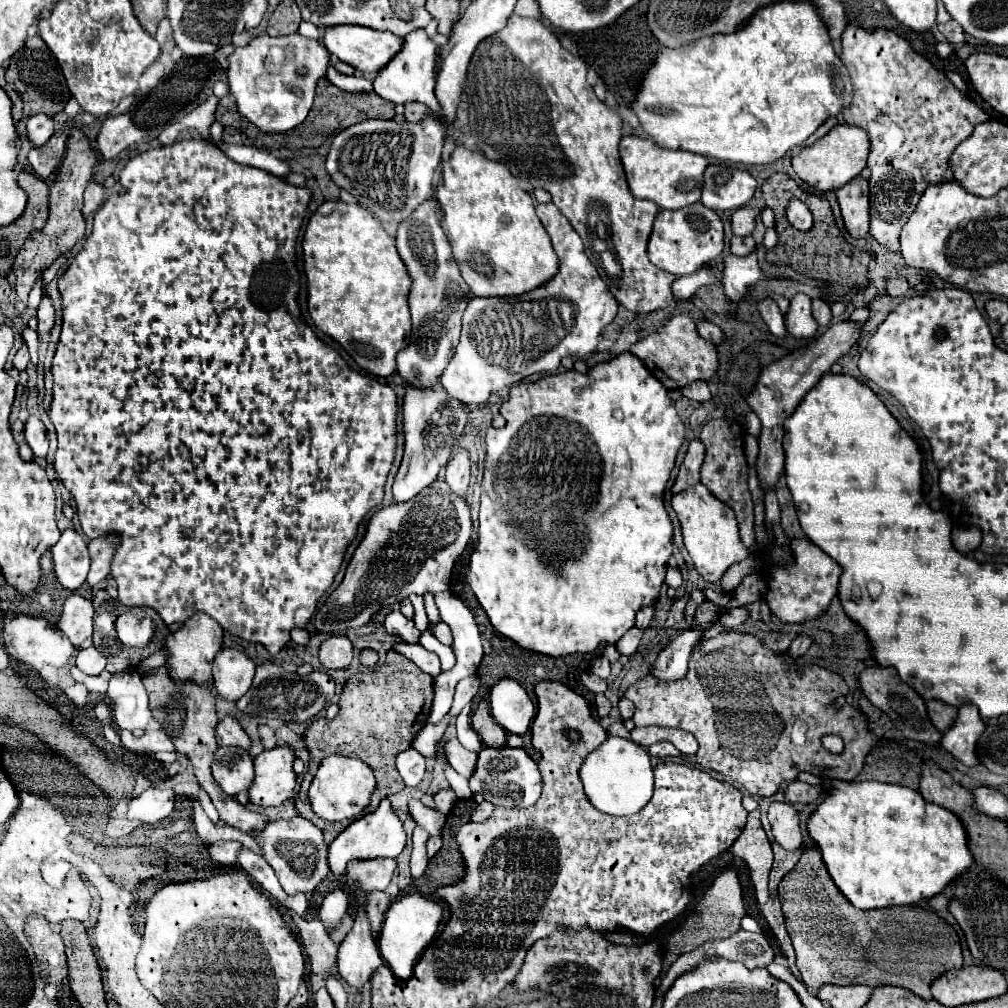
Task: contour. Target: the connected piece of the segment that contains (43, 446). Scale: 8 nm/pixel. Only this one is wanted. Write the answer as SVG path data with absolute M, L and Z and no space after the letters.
M31 415L25 423L25 441L33 449L35 457L45 457L47 455L49 439L47 439L47 433L45 433L45 425L35 415Z

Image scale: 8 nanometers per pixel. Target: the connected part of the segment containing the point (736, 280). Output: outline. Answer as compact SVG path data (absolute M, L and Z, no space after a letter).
M753 253L753 257L733 257L733 255L725 257L723 287L725 287L725 295L731 301L739 303L745 297L747 287L759 283L765 277L767 275L759 267L759 261L757 261L755 253Z

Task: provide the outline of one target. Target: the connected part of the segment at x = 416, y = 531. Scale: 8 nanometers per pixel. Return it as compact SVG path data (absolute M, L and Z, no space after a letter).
M437 479L431 487L425 487L417 497L413 497L413 501L379 509L371 517L367 533L359 543L353 559L349 561L341 585L327 597L323 607L317 611L315 629L319 633L343 633L345 629L367 625L377 611L387 605L397 605L411 593L425 595L445 591L451 581L453 565L471 539L471 527L473 523L467 501L459 501L457 497L453 497L453 493L449 493L449 487L441 479Z

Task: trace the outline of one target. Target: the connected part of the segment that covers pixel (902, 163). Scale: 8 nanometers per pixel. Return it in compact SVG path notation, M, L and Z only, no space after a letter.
M847 25L841 37L841 61L849 69L853 81L853 105L845 109L843 121L847 125L857 125L871 135L871 153L869 153L869 191L871 191L871 235L873 239L889 251L899 251L899 233L905 221L911 217L915 205L929 185L953 181L949 169L949 153L959 145L975 125L989 119L971 99L967 99L945 73L937 71L923 55L911 49L911 45L889 29L881 33L865 31L857 25Z

